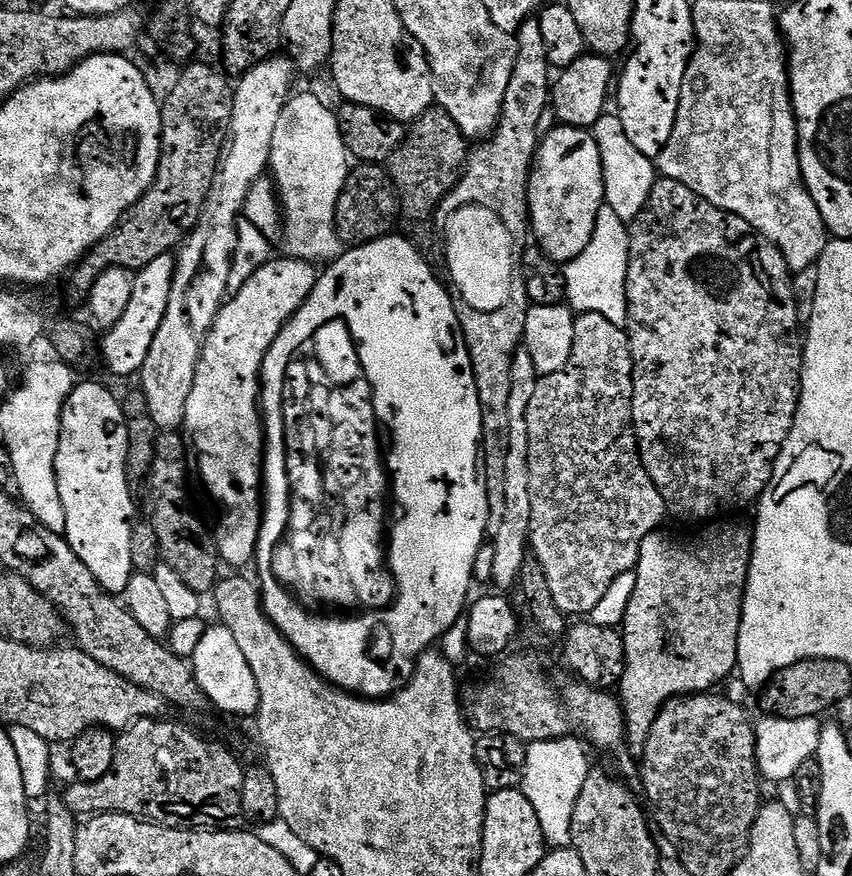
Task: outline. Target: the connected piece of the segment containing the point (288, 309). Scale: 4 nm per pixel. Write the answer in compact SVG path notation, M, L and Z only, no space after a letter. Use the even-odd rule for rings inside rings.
M272 258L268 264L261 267L252 278L237 293L229 295L224 303L220 305L220 313L214 318L212 329L209 330L208 336L204 340L204 348L200 351L200 361L196 367L194 374L194 384L190 390L190 398L186 398L186 418L182 425L183 431L186 433L187 439L190 441L190 448L195 453L194 460L200 463L200 480L204 483L204 488L208 491L208 496L214 503L220 507L220 517L216 520L216 528L214 524L214 535L216 537L216 545L220 551L221 561L225 565L228 564L229 569L240 570L243 564L251 565L256 559L256 543L258 542L258 534L260 533L260 518L262 515L262 473L264 470L264 432L262 429L262 412L258 407L258 397L260 394L260 369L264 367L264 359L270 350L270 346L278 338L278 334L288 324L288 319L295 314L300 307L306 302L306 298L314 290L316 285L316 277L318 268L315 263L306 260L293 260L291 258L283 258L277 260Z

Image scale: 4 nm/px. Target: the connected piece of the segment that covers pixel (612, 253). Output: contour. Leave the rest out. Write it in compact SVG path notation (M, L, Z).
M601 208L594 222L594 234L590 246L578 254L578 258L563 265L566 278L566 303L573 313L589 312L602 314L610 322L621 326L628 323L628 299L626 298L626 278L628 277L628 233L629 225L614 210Z

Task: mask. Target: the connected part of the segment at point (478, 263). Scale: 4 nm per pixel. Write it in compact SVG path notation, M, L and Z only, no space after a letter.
M459 205L452 212L444 228L446 262L450 276L462 294L462 302L482 313L504 307L510 298L516 273L512 236L489 205Z

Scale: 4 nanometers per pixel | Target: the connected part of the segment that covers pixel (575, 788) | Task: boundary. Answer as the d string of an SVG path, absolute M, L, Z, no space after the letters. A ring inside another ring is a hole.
M576 738L537 740L528 744L522 791L526 798L530 798L530 806L534 806L534 814L538 814L544 839L552 848L567 848L572 843L574 806L578 794L582 794L582 782L586 782L590 771L583 746Z

